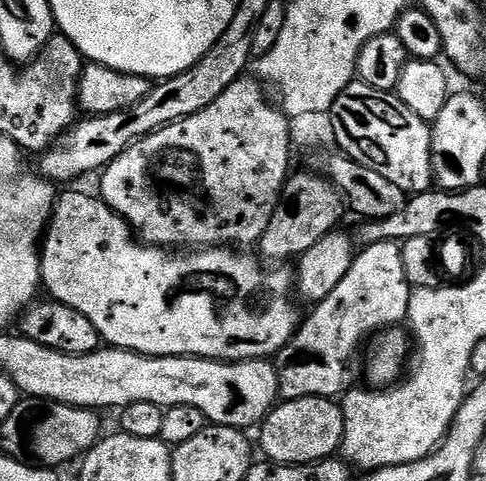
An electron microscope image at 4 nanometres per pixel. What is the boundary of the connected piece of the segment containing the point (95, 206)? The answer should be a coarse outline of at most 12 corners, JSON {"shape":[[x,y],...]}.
{"shape":[[56,197],[41,283],[143,356],[263,360],[290,269]]}

